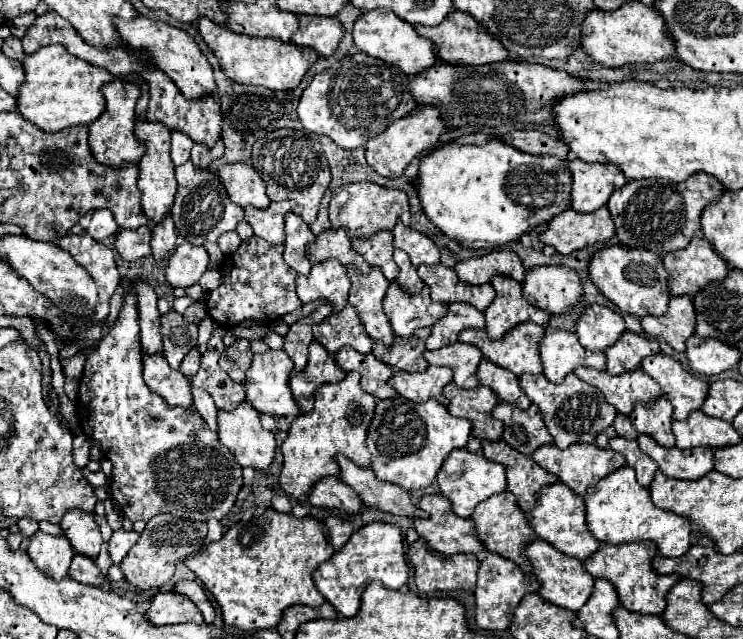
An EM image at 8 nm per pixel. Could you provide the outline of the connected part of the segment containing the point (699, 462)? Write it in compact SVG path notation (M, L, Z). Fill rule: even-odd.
M638 436L640 450L650 456L658 468L670 478L684 478L684 480L700 480L708 472L714 470L714 452L712 448L664 448L656 444L650 436Z

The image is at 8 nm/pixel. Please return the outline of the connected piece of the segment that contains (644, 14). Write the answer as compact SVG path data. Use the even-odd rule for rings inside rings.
M628 2L612 12L588 10L582 24L580 48L592 60L610 68L634 62L656 62L674 56L674 42L666 32L668 30L662 16L656 14L652 6L646 6L642 2Z

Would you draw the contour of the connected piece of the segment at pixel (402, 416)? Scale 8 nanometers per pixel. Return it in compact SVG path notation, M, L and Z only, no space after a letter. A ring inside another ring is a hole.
M396 396L390 400L378 400L366 446L372 454L372 468L378 480L396 484L404 490L418 490L436 480L436 472L452 450L466 448L470 432L472 424L464 418L452 416L438 400L416 404Z

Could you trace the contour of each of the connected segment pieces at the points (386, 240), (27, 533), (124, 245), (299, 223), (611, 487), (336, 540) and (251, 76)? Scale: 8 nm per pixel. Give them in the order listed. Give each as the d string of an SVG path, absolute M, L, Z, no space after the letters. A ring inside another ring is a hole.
M376 232L376 236L370 236L368 240L352 242L354 250L362 254L370 266L378 266L390 282L396 280L398 276L398 266L392 260L392 252L394 252L392 240L394 240L392 232Z
M24 518L24 520L18 522L18 528L20 528L22 536L24 536L24 540L22 540L22 544L20 544L20 550L26 552L26 550L28 550L28 544L30 544L30 538L38 532L38 522Z
M136 228L136 230L120 230L116 236L116 250L126 262L134 262L138 258L150 256L152 230L150 228Z
M296 214L286 216L286 244L284 244L284 262L298 274L310 274L312 264L306 258L306 244L314 242L316 236L304 220Z
M622 466L620 470L608 474L598 484L588 488L584 502L586 502L586 524L602 544L652 540L656 542L658 552L668 558L680 558L690 548L692 522L688 522L686 516L656 508L654 502L650 500L650 492L638 484L634 468L630 466Z
M330 516L330 518L326 518L326 528L328 528L328 532L330 532L330 542L334 544L334 548L336 550L340 550L340 548L344 548L344 544L350 540L350 536L352 536L352 524L348 522L348 520L344 520L344 518L340 518L340 516Z
M200 18L198 30L204 38L204 42L212 48L212 52L218 56L220 66L224 74L230 80L236 80L240 84L252 84L252 86L264 86L270 90L292 90L300 84L306 70L316 62L318 54L312 48L300 48L292 42L282 42L276 38L254 38L244 34L234 34L228 28L214 24L208 18Z

